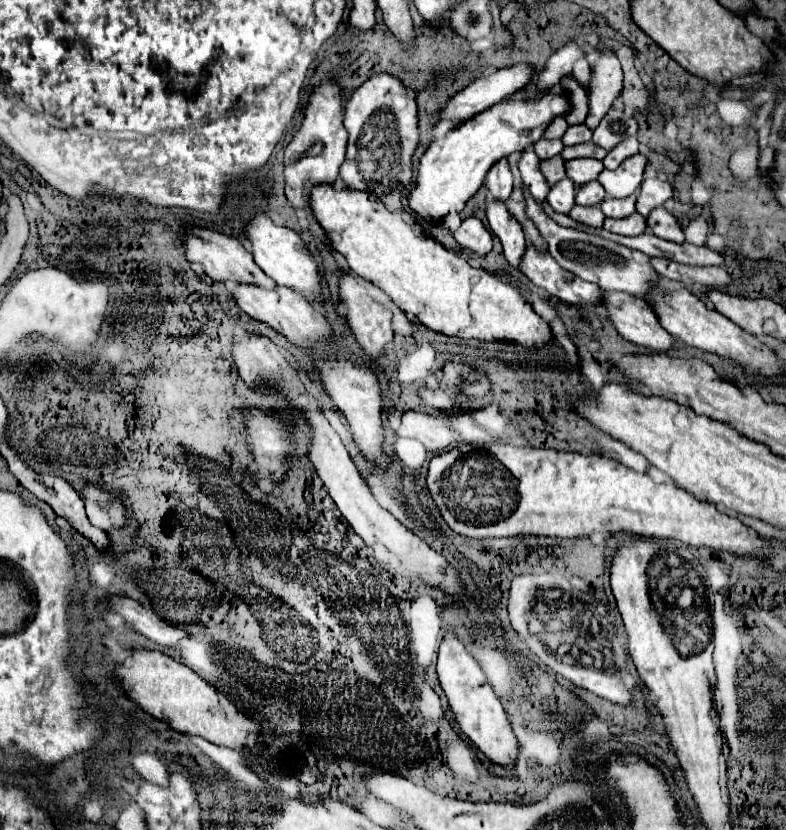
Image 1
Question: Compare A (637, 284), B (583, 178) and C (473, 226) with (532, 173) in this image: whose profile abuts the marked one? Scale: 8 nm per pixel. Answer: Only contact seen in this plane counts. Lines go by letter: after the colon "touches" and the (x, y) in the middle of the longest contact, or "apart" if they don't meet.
A: touches (532, 195)
B: apart
C: apart

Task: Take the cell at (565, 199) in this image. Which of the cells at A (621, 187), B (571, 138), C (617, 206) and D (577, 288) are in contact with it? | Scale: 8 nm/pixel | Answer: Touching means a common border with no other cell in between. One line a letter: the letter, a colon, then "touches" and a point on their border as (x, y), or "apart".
A: apart
B: apart
C: apart
D: apart

